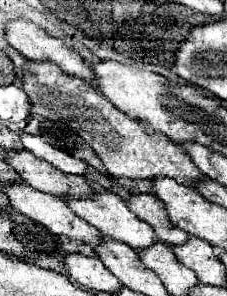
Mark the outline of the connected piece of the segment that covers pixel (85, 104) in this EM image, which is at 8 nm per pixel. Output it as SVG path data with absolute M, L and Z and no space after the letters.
M27 62L23 66L23 90L31 100L33 114L53 122L65 122L73 128L95 150L113 178L125 176L131 180L153 180L163 174L187 186L195 186L199 178L205 178L203 172L191 164L183 146L169 142L165 136L147 134L137 120L117 110L105 96L101 96L101 92L93 90L79 78L63 74L55 64Z

